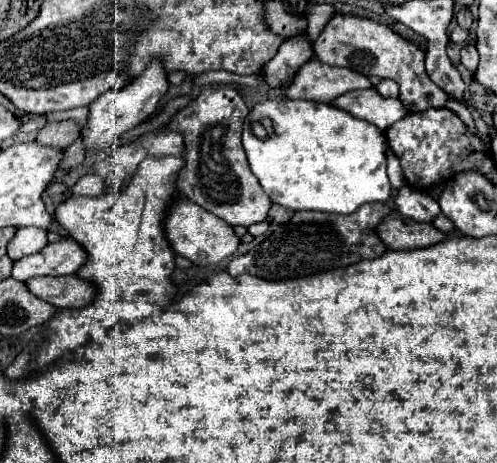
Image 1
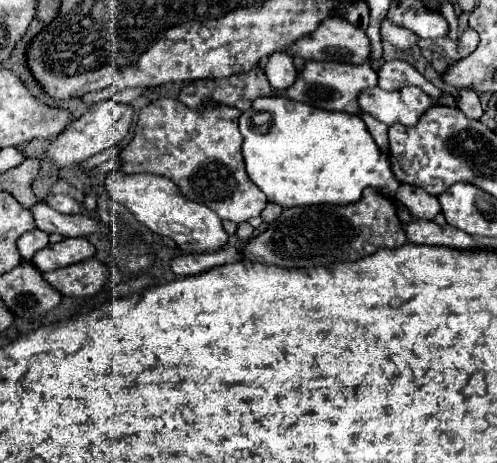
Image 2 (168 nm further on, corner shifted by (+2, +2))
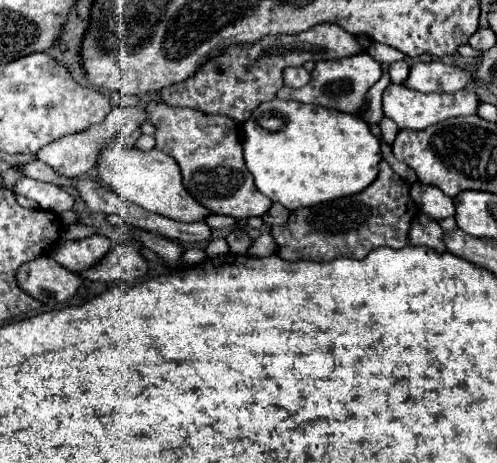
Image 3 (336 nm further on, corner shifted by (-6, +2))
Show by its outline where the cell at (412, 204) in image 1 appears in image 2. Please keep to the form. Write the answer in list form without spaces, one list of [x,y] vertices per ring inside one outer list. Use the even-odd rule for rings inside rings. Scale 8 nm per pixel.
[[[400,184],[396,192],[396,200],[402,202],[414,218],[426,218],[434,220],[434,216],[440,212],[440,202],[438,198],[426,194],[422,188],[410,186],[410,184]]]

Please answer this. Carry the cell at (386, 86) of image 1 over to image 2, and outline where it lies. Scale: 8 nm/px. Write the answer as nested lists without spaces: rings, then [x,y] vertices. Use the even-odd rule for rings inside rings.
[[[404,60],[386,62],[378,72],[378,86],[384,88],[384,90],[396,90],[396,88],[404,88],[404,86],[418,86],[428,96],[432,96],[434,100],[438,100],[444,94],[440,88],[430,84],[416,68],[412,68]]]

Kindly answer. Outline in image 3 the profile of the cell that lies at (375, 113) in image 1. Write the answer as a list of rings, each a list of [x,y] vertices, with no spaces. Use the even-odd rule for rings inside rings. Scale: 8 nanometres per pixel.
[[[390,84],[384,90],[384,114],[388,118],[392,118],[398,128],[408,128],[408,130],[422,130],[426,126],[438,124],[446,118],[454,118],[454,116],[470,116],[476,114],[476,108],[480,104],[478,94],[470,92],[470,90],[460,90],[454,94],[442,94],[442,92],[430,92],[430,94],[422,94],[416,90],[410,90],[406,86],[400,84]]]

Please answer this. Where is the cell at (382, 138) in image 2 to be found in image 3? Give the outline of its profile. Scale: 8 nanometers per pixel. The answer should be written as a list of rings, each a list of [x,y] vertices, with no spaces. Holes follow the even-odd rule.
[[[384,70],[382,72],[382,78],[376,82],[376,86],[366,96],[366,104],[364,104],[364,110],[362,110],[362,118],[368,124],[372,124],[372,126],[376,126],[380,122],[380,118],[384,116],[384,112],[382,112],[382,92],[384,92],[384,88],[388,84],[390,84],[390,76]]]

